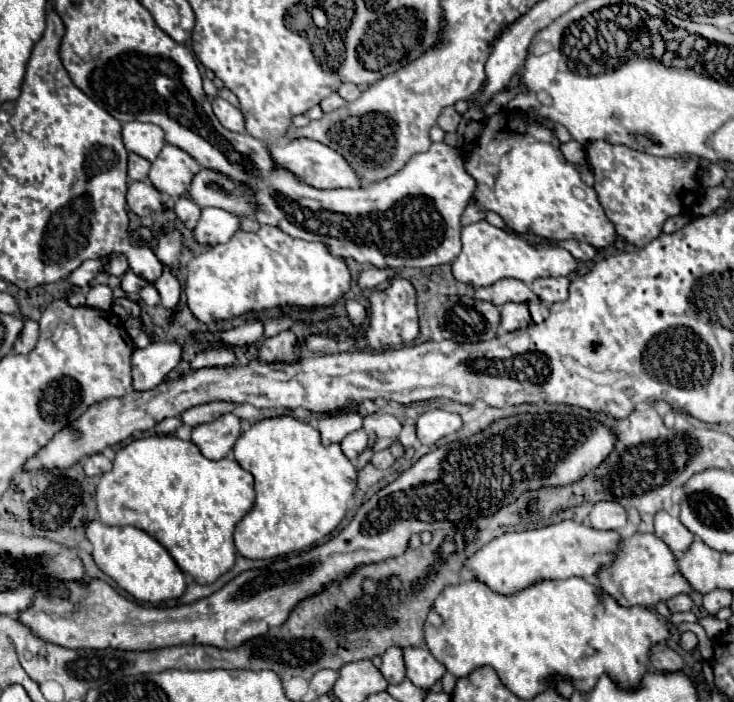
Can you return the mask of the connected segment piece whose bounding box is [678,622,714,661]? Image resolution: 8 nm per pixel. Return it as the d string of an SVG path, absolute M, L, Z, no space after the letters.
M681 623L680 630L691 630L699 640L699 652L703 659L710 661L713 658L714 648L712 641L707 637L705 630L699 623Z

